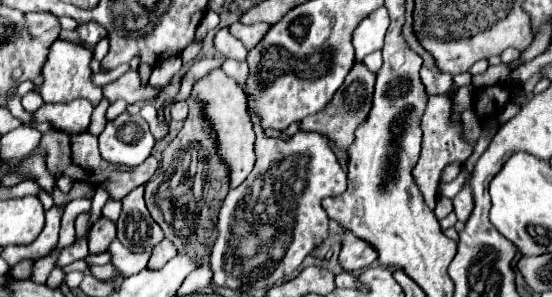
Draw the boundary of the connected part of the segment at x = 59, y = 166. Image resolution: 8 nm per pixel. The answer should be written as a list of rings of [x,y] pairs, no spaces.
[[[54,127],[48,131],[48,133],[42,133],[42,139],[40,139],[40,145],[28,155],[36,155],[40,151],[46,151],[46,169],[48,173],[54,177],[54,179],[60,179],[60,177],[70,177],[72,181],[76,179],[86,179],[86,183],[98,187],[106,187],[110,199],[116,199],[120,201],[122,197],[126,197],[134,187],[138,185],[146,185],[152,175],[156,173],[158,169],[158,161],[156,157],[148,157],[142,165],[134,167],[134,169],[120,169],[108,161],[104,161],[98,153],[98,143],[96,143],[96,137],[90,135],[88,131],[84,133],[78,133],[78,135],[68,135],[68,133],[62,133],[62,131],[56,131]]]

